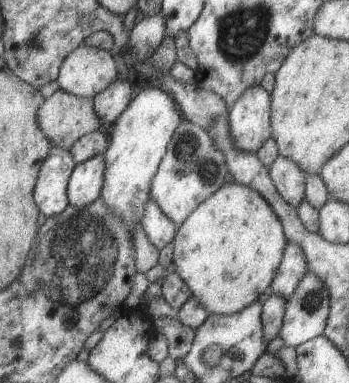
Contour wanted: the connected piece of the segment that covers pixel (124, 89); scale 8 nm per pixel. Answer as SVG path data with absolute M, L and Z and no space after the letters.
M112 81L103 91L92 97L93 111L102 128L107 128L124 112L131 99L131 87L127 81Z

